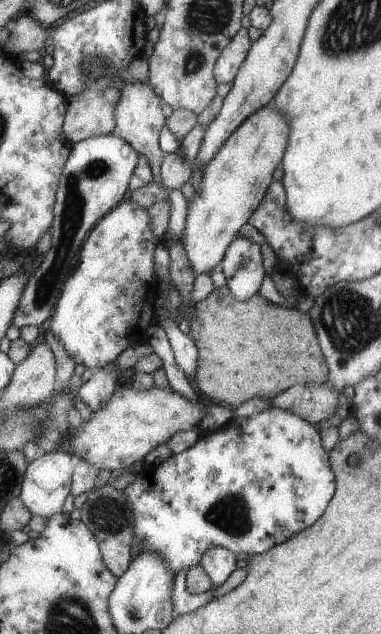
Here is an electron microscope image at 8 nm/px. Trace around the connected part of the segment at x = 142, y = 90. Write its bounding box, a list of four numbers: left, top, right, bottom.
[113,82,166,180]

